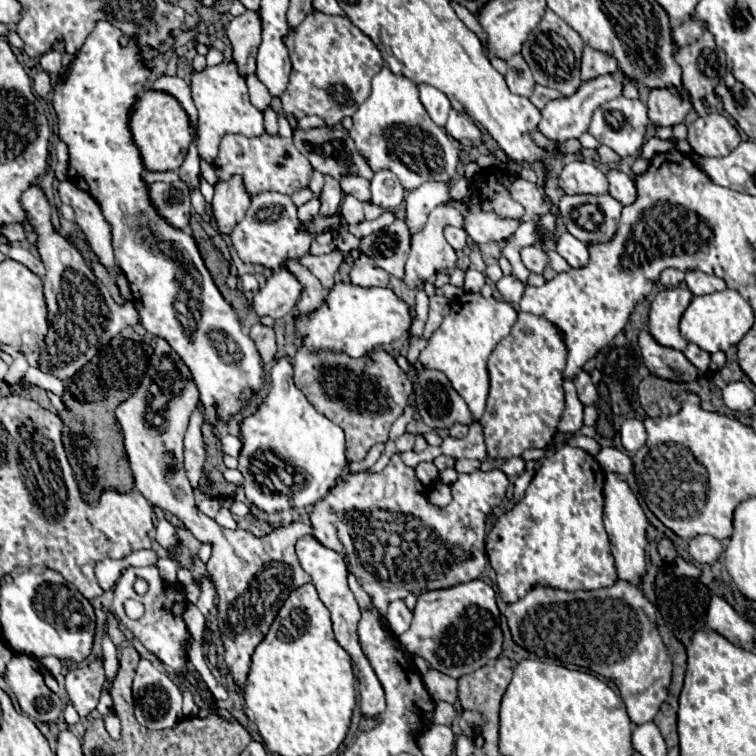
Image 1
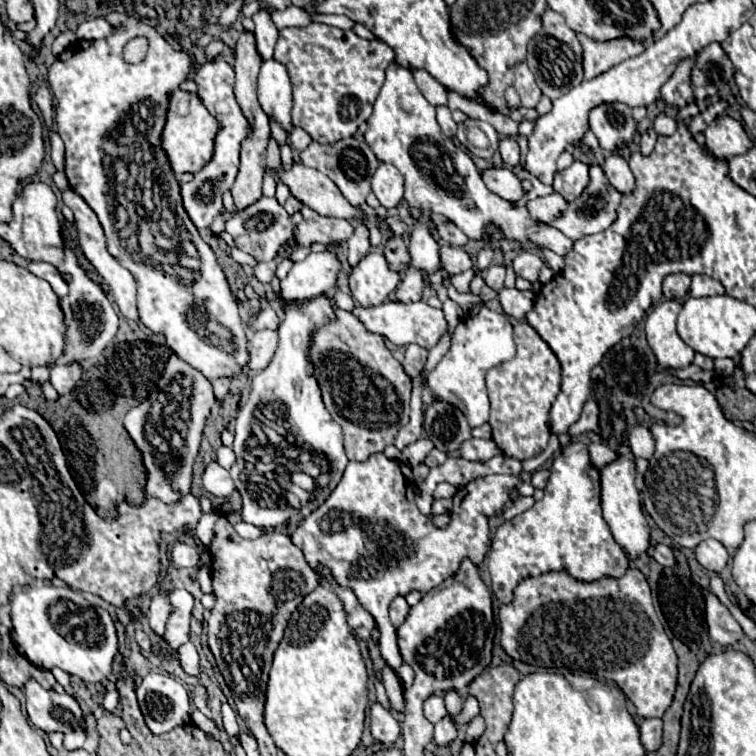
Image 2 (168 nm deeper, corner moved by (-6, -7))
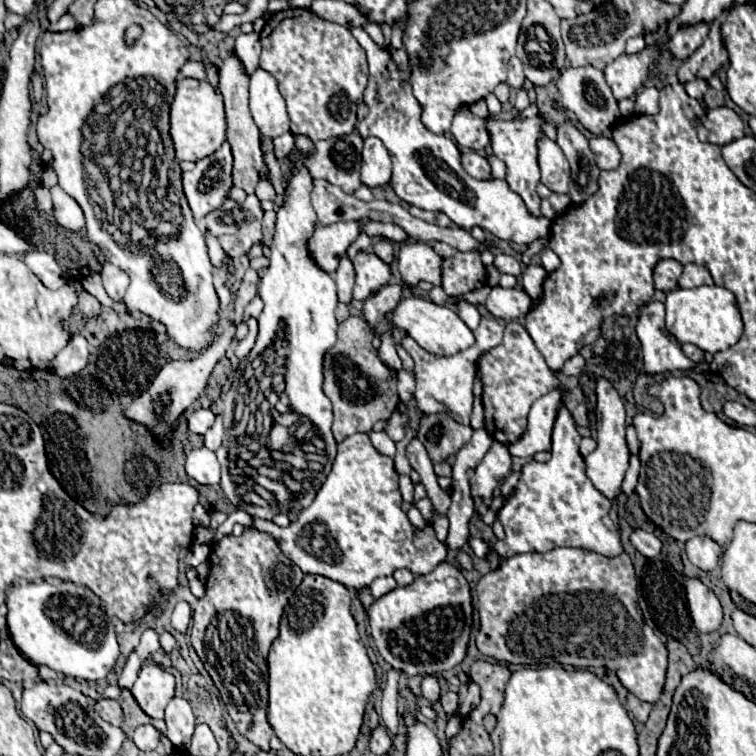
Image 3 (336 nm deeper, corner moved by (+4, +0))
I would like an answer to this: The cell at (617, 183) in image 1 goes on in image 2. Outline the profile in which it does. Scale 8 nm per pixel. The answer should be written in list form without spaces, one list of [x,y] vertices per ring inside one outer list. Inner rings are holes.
[[[610,155],[604,159],[602,169],[610,181],[610,185],[620,191],[622,195],[630,195],[630,191],[634,191],[634,175],[628,167],[628,163],[624,161],[624,157],[620,155]]]

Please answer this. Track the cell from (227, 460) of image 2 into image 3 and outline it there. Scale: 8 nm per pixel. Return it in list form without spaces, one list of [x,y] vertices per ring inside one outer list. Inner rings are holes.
[[[218,414],[214,426],[212,426],[212,428],[206,432],[206,436],[204,436],[204,444],[206,444],[206,448],[210,448],[210,450],[218,450],[218,446],[222,444],[222,436],[224,436],[222,416]]]

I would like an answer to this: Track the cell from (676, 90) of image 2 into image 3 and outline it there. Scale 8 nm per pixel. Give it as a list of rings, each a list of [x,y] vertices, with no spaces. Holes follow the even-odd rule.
[[[692,24],[692,28],[678,28],[670,38],[670,50],[676,58],[688,58],[710,32],[710,24]]]

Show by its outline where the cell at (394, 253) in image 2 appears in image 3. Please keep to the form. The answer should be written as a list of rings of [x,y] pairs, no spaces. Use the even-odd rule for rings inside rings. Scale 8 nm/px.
[[[386,238],[378,240],[378,242],[372,246],[372,250],[374,250],[374,254],[376,254],[380,260],[384,260],[384,264],[392,264],[392,262],[394,262],[394,248],[392,248],[392,242],[390,242],[390,240],[386,240]]]

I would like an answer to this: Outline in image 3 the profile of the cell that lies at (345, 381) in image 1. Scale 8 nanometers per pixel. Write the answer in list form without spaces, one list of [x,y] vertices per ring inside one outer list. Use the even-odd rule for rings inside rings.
[[[350,316],[338,324],[338,340],[324,358],[324,392],[334,406],[334,438],[342,442],[356,432],[370,432],[374,422],[390,418],[398,408],[396,372],[390,370],[372,346],[374,334],[368,330],[364,318]]]

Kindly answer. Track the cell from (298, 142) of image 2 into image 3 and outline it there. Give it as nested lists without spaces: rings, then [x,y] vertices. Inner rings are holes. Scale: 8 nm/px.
[[[288,132],[288,134],[284,134],[284,136],[274,138],[272,142],[274,142],[274,154],[276,154],[276,158],[282,160],[282,158],[286,158],[286,156],[290,154],[290,150],[292,150],[292,146],[294,146],[294,136]]]

